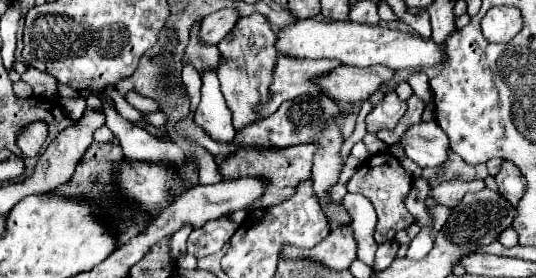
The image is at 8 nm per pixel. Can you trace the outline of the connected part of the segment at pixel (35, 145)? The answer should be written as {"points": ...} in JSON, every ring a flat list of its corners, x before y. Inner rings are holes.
{"points":[[32,121,20,129,16,145,20,147,24,157,36,157,42,151,46,137,48,137,48,125,44,121]]}

